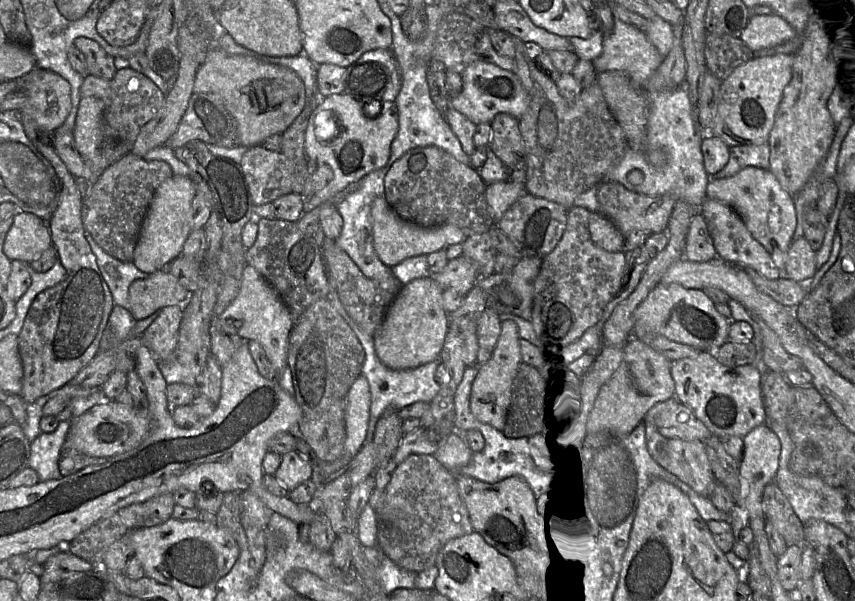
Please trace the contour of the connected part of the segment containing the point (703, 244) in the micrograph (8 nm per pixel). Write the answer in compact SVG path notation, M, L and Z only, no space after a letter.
M699 213L692 218L685 240L684 257L690 261L708 262L718 257L713 239L708 231L703 216Z

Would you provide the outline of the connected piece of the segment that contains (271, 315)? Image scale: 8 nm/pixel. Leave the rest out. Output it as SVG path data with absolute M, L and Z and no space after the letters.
M245 265L239 292L228 308L218 318L219 330L228 335L236 335L245 341L258 341L271 362L278 381L280 372L288 365L287 352L289 335L294 319L285 303L273 287L251 265Z

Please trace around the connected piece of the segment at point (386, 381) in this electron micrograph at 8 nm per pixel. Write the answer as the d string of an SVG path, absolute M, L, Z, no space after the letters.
M328 276L329 292L327 298L335 310L344 318L347 324L354 331L365 351L365 359L362 367L362 374L366 377L370 388L370 418L365 443L373 441L375 429L378 420L386 408L392 407L401 410L415 402L430 403L440 389L440 383L434 377L438 359L421 365L419 367L407 370L394 370L385 366L376 354L374 336L365 332L347 313L342 302L339 299L336 284L332 277Z

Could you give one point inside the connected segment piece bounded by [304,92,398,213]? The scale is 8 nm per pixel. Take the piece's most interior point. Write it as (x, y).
(339, 134)

